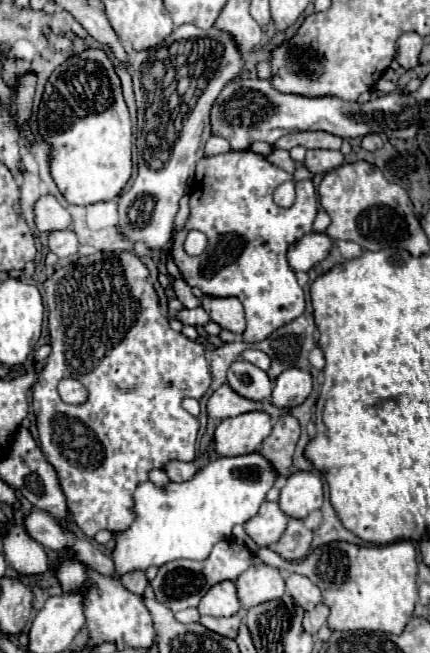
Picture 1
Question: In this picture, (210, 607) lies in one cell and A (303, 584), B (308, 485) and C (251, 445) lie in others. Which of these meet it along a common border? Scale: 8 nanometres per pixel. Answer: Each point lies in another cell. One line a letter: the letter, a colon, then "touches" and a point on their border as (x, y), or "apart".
A: apart
B: apart
C: apart

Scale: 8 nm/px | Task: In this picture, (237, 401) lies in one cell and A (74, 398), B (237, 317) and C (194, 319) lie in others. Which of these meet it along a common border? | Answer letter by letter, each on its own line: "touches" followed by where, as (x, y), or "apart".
A: apart
B: apart
C: apart

